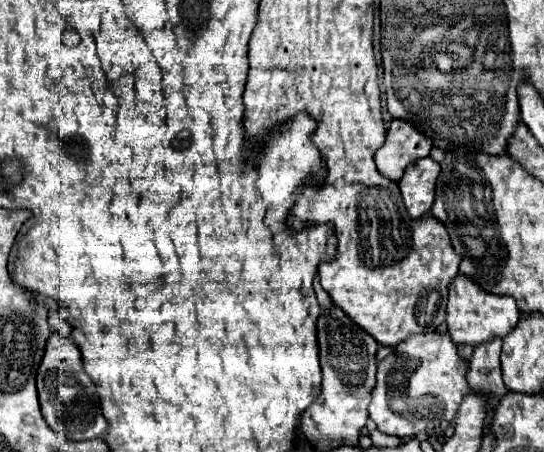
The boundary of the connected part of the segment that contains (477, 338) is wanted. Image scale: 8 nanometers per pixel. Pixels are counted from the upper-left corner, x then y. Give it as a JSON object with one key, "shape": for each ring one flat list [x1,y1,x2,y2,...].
{"shape":[[461,274,449,286,447,326,449,326,449,336,455,344,479,346,479,344,491,342,495,338,505,338,507,334,511,334,515,330,519,318,521,318,521,314,511,296,489,296,487,292,481,292,481,288,477,288,477,284,465,280,465,276,461,276]]}

